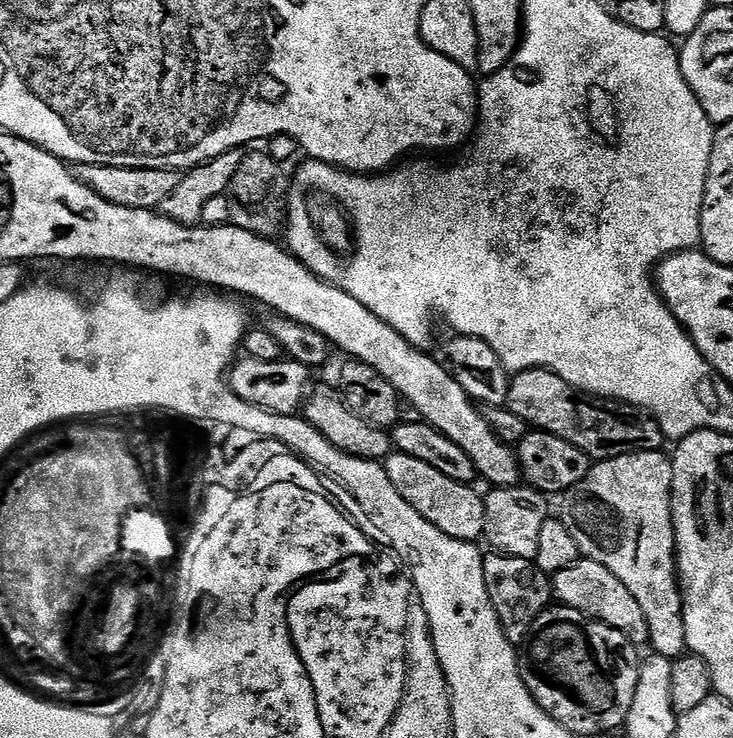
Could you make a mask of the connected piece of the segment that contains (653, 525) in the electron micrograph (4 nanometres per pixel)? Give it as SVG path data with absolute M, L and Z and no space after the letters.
M663 451L635 452L634 454L622 454L618 458L595 461L590 474L586 474L586 478L582 478L582 482L578 482L578 486L566 490L559 497L560 512L558 512L558 518L566 526L566 530L570 530L570 534L574 534L574 542L578 542L581 557L594 562L602 562L602 566L606 566L606 570L610 570L610 574L614 574L614 578L618 578L622 582L622 586L626 586L626 590L630 590L630 594L634 594L638 606L642 606L642 614L646 614L648 644L651 651L657 656L664 656L667 660L673 661L677 656L685 655L688 643L686 642L686 626L684 625L684 598L676 567L676 531L672 525L672 462L667 455L664 455Z

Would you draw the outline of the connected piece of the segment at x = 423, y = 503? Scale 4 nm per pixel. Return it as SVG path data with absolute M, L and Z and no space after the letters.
M393 451L392 455L383 461L383 465L398 494L402 494L402 498L406 498L406 502L410 502L410 506L414 506L414 510L418 510L418 514L426 518L426 522L438 526L442 534L450 534L450 538L473 542L483 537L486 526L484 496L476 493L475 487L454 482L454 478L446 478L446 474L434 470L434 466L398 451Z

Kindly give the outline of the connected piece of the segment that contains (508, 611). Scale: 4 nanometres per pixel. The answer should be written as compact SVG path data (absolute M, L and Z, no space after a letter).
M489 551L484 557L484 573L486 590L504 628L504 637L514 646L523 645L528 639L532 623L548 611L553 603L550 577L533 561L503 556L502 553L494 551Z

